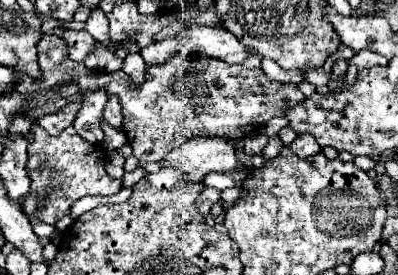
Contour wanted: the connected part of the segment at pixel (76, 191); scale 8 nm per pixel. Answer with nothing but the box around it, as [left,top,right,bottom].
[26,124,122,224]

